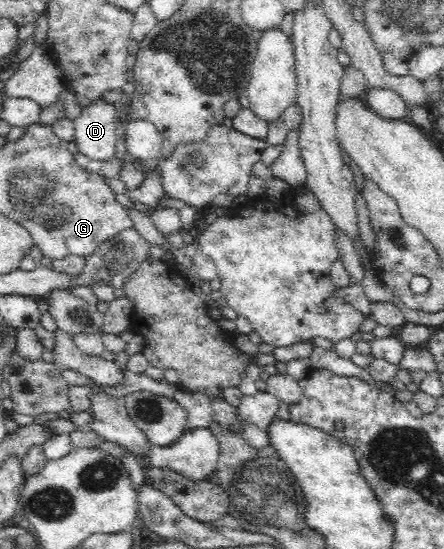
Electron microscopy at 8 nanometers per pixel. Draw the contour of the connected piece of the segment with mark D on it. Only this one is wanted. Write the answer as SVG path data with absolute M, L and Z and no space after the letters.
M103 99L83 108L74 122L75 144L81 154L95 162L109 162L115 156L117 139L117 105Z

